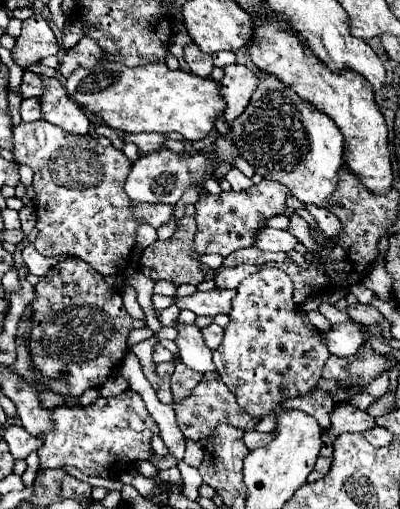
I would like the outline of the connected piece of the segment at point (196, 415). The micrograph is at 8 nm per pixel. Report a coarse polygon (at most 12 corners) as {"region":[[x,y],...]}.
{"region":[[217,373],[173,401],[187,439],[211,437],[219,423],[251,431],[255,421]]}

